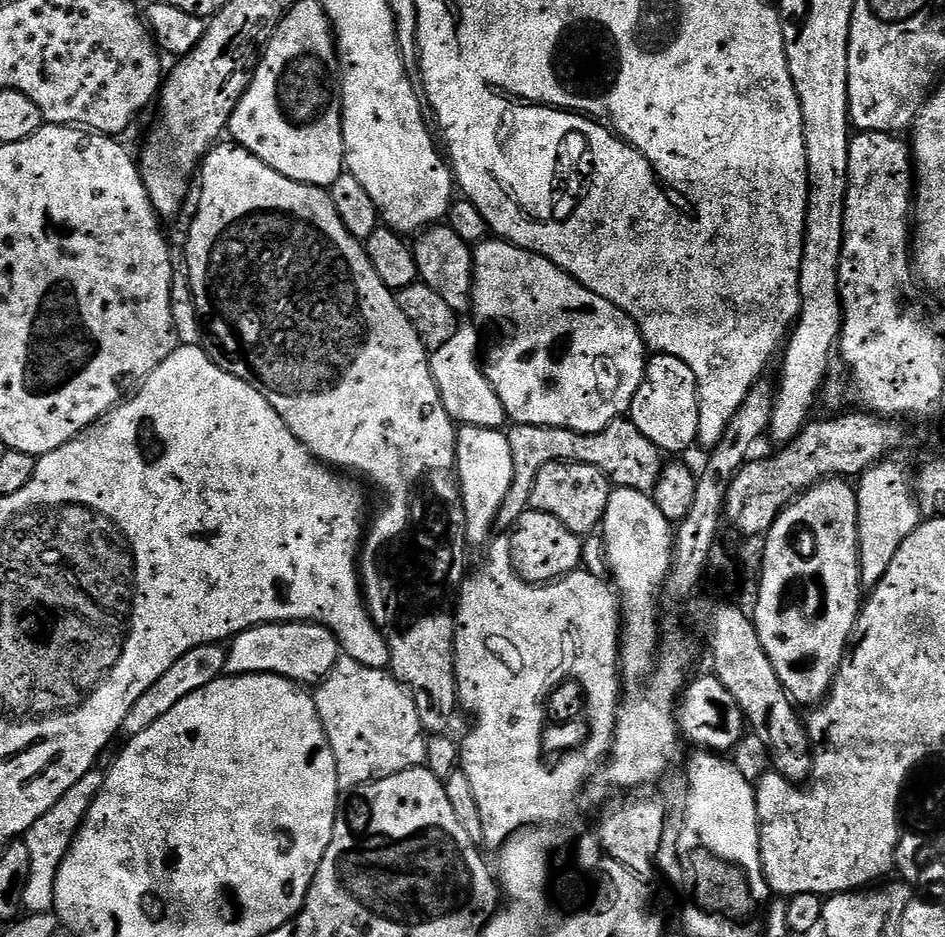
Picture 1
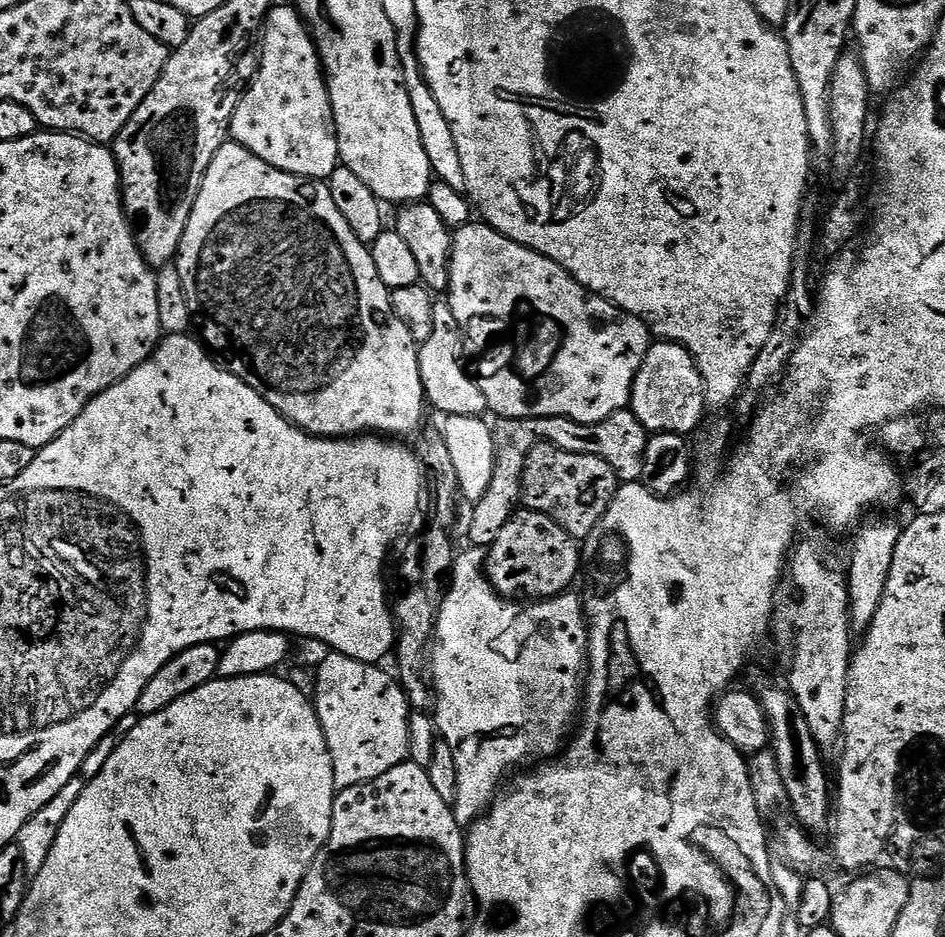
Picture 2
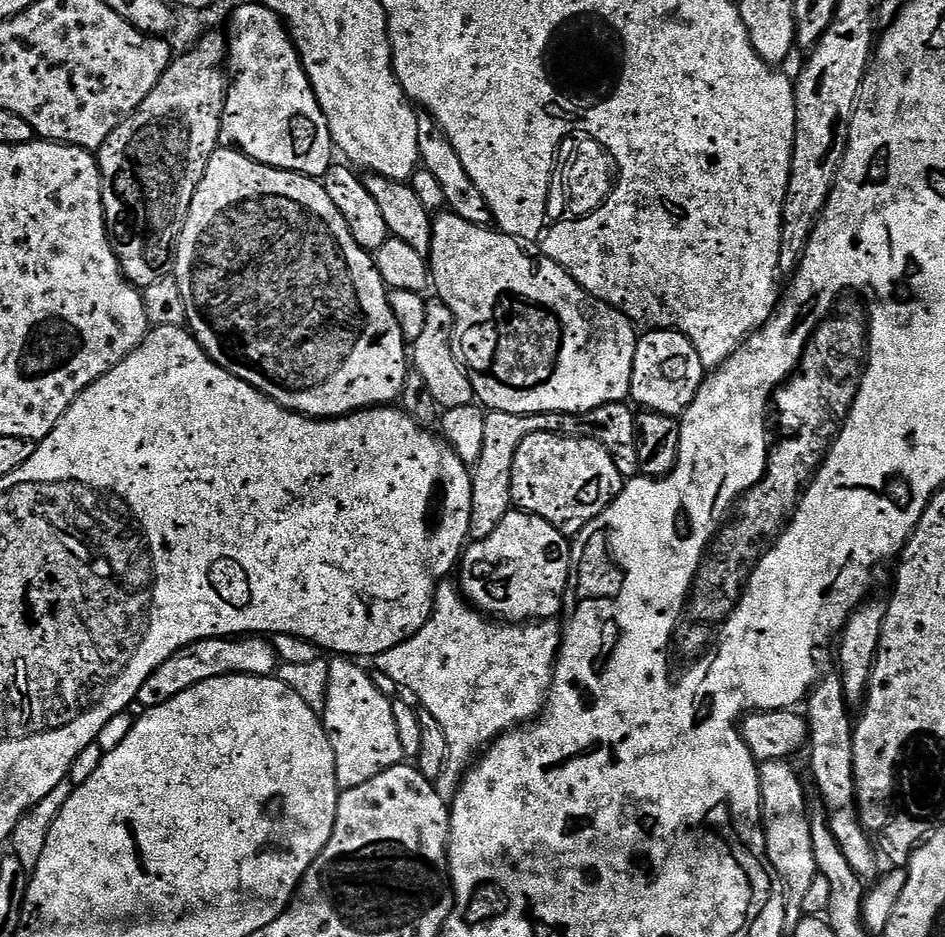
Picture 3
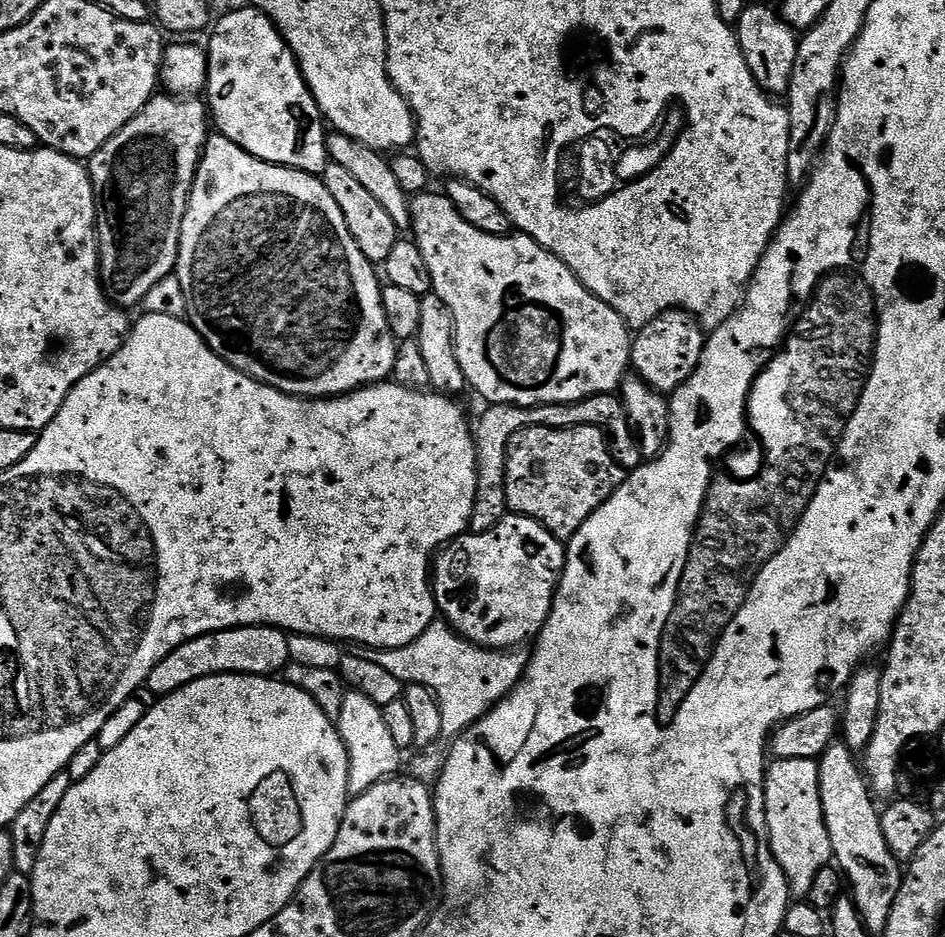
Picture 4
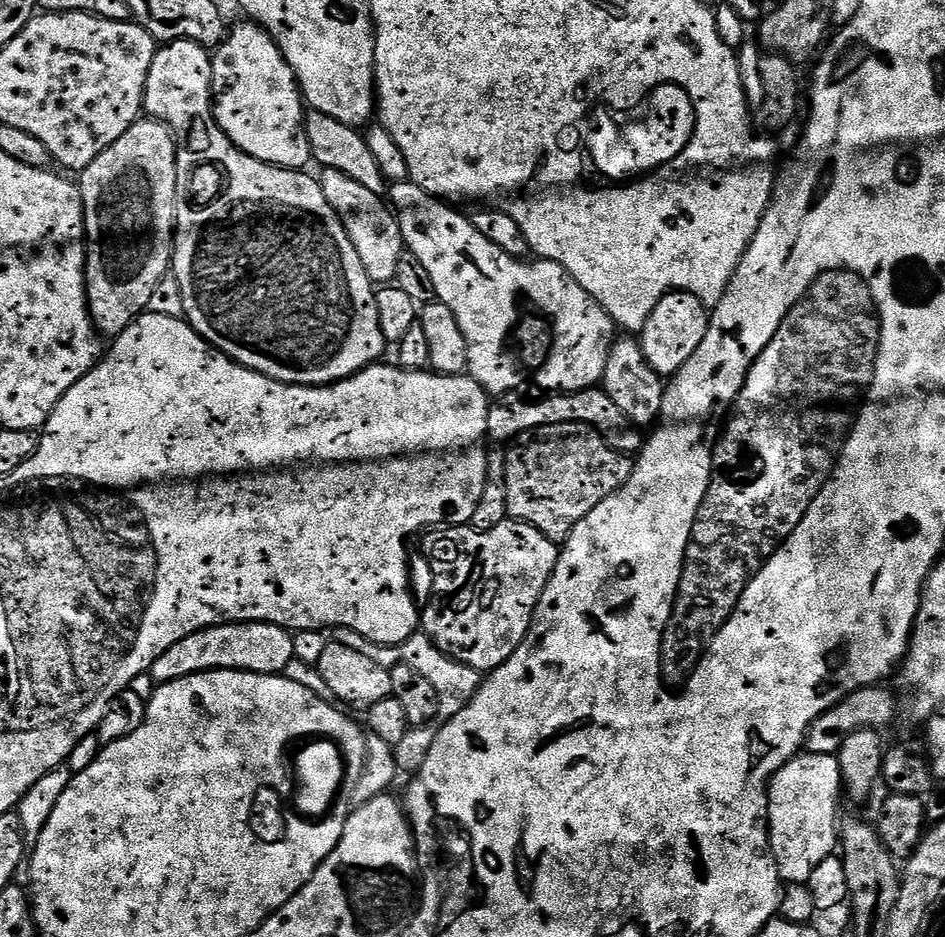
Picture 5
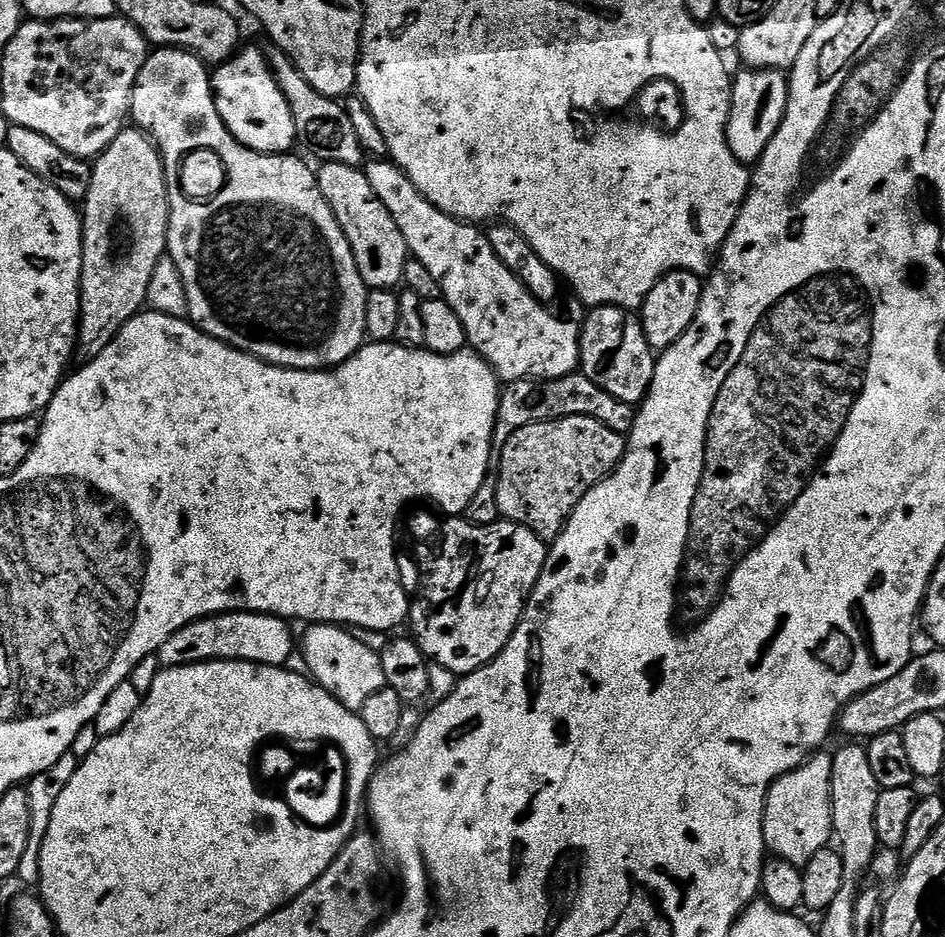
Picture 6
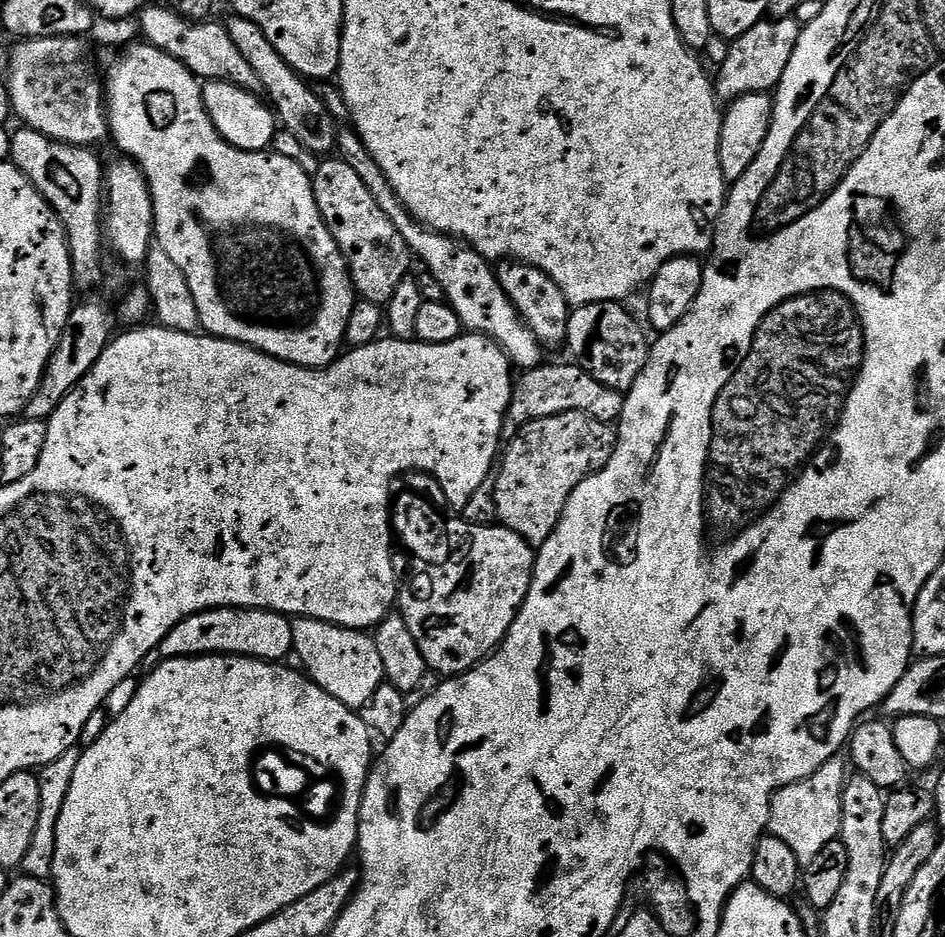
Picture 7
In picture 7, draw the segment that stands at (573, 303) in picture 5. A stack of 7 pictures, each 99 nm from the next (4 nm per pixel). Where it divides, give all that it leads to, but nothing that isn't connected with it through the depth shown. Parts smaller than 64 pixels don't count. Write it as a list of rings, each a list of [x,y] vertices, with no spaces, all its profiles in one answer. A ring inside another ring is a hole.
[[[348,126],[341,127],[336,133],[336,147],[339,159],[344,160],[346,166],[350,166],[350,170],[354,170],[354,174],[358,174],[358,178],[362,178],[366,190],[370,190],[370,194],[374,194],[374,202],[378,202],[378,206],[382,206],[382,214],[386,214],[386,218],[390,218],[390,222],[394,222],[398,234],[402,234],[402,238],[408,244],[408,251],[419,263],[420,260],[424,263],[423,267],[430,274],[434,274],[434,278],[438,278],[438,282],[442,282],[445,301],[452,307],[454,314],[458,314],[461,325],[469,333],[486,336],[489,340],[493,340],[517,369],[527,370],[541,367],[541,344],[524,324],[523,318],[516,312],[511,298],[507,296],[496,279],[493,265],[483,256],[478,255],[475,250],[457,242],[453,237],[442,236],[439,232],[434,232],[431,228],[419,224],[404,209],[404,203],[400,201],[398,194],[394,194],[394,190],[390,186],[390,182],[386,182],[378,162],[374,162],[370,150],[366,150],[366,146],[360,140],[360,135],[355,130]]]

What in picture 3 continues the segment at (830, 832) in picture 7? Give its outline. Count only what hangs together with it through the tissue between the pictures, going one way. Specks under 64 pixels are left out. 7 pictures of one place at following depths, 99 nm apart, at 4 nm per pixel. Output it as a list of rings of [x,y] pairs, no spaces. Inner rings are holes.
[[[775,760],[760,764],[760,806],[764,826],[764,841],[768,847],[768,861],[776,875],[784,881],[786,903],[784,909],[789,918],[804,915],[802,898],[810,891],[810,882],[818,874],[814,856],[814,842],[810,836],[810,799],[789,761]]]

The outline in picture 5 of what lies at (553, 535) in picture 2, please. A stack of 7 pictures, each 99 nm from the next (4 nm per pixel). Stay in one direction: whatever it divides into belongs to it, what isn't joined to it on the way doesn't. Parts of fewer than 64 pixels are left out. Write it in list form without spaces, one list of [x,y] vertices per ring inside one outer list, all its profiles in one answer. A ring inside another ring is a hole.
[[[511,518],[485,532],[475,532],[471,526],[449,528],[444,548],[432,552],[432,597],[422,608],[422,631],[448,656],[487,674],[507,662],[532,628],[540,595],[560,561],[560,548],[557,541],[546,538],[534,526]]]

